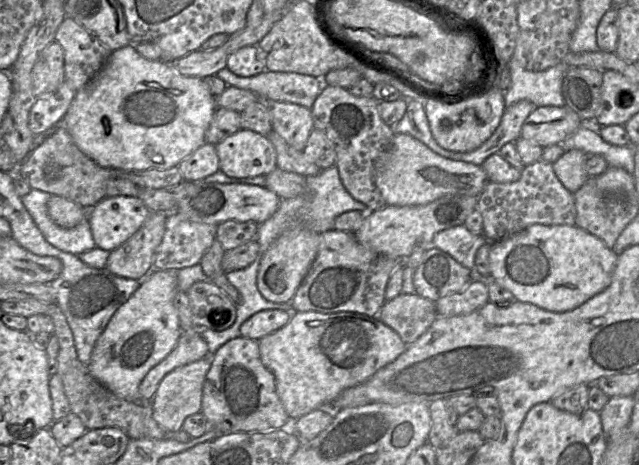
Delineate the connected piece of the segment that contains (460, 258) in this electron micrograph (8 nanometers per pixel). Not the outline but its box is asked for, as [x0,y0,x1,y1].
[432,224,489,281]

